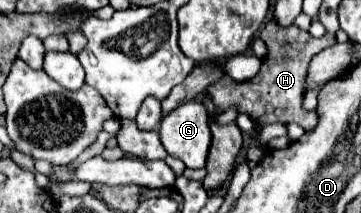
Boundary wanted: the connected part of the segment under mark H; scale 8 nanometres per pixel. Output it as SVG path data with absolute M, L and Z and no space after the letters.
M276 21L266 23L266 27L260 31L260 39L268 45L268 55L264 57L264 65L260 73L244 83L234 83L228 77L220 77L214 81L206 93L214 97L214 105L222 111L228 107L236 107L238 113L246 113L254 121L254 133L252 139L258 139L258 133L268 123L298 123L305 131L313 130L317 123L315 111L306 111L302 107L304 93L306 93L306 75L310 59L320 53L322 49L336 43L334 33L326 33L324 37L316 39L308 31L300 31L296 25L290 25L286 29L278 27Z

